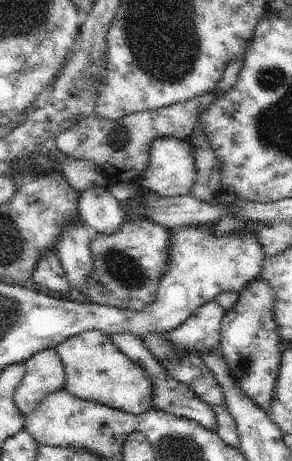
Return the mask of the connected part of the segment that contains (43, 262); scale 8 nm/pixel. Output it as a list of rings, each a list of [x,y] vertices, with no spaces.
[[[55,250],[45,252],[37,261],[37,265],[30,275],[30,281],[35,283],[37,287],[53,291],[53,293],[71,291],[67,274],[62,268],[59,258],[58,252]]]

